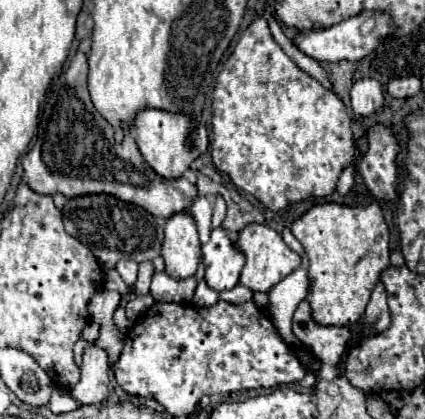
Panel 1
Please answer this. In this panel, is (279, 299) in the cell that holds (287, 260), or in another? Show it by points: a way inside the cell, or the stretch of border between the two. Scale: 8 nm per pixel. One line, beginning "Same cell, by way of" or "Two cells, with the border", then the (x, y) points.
Two cells, with the border (268, 293), (280, 280), (295, 272), (302, 263), (302, 258), (287, 246), (280, 232)

